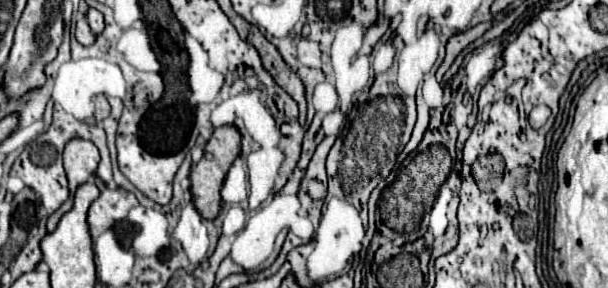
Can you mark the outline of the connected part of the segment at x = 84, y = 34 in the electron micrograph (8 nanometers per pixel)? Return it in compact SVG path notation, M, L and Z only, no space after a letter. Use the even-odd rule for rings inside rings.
M80 16L78 22L76 22L76 40L80 44L84 44L84 46L94 44L94 40L96 40L96 36L92 34L92 30L90 30L90 26L88 26L88 22L86 22L84 16Z

